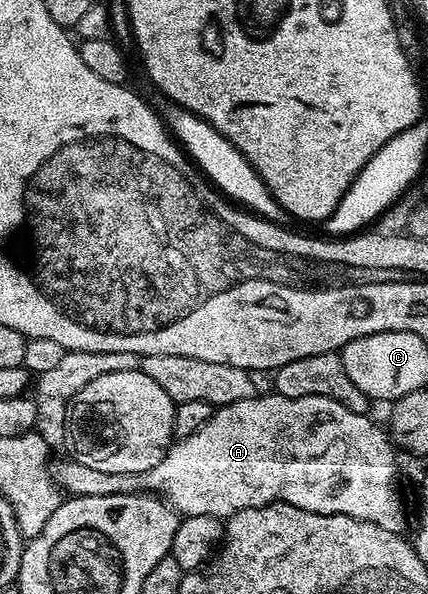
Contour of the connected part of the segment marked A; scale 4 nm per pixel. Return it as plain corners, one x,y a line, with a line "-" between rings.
276,391
268,392
214,408
211,419
207,419
199,431
174,440
163,459
155,463
151,471
91,471
91,467
83,467
83,463
64,459
58,465
56,462
55,480
66,494
75,497
120,493
160,495
185,517
211,515
228,519
247,507
263,507
282,501
303,511
315,511
319,515
347,515
375,523
375,527
383,527
383,531
404,534
410,528
409,517
405,514
405,501
397,486
397,457
393,454
395,445
390,434
382,426
381,430
372,421
372,416
351,411
335,399
327,399
323,395
291,399

